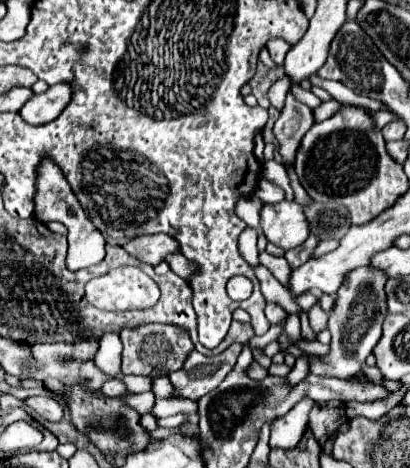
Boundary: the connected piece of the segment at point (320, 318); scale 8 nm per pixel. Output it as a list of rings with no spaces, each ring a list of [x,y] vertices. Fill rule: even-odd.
[[[315,304],[307,314],[309,314],[309,322],[311,322],[313,332],[319,332],[319,330],[323,330],[327,326],[327,312],[321,310],[319,304]]]

